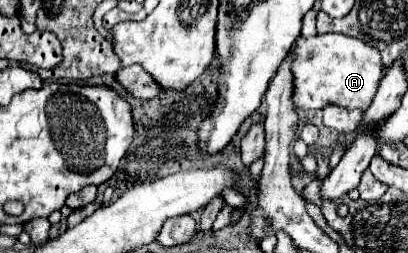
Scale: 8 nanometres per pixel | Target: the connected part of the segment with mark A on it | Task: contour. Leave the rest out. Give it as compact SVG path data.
M342 33L316 35L308 39L298 37L292 69L296 79L294 99L296 107L300 109L324 109L328 103L336 103L346 109L366 111L380 87L380 79L384 77L380 51L356 37Z

